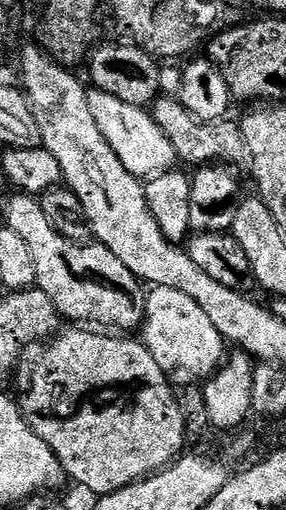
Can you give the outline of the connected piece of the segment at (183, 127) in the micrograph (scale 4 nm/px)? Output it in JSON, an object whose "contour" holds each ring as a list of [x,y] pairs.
{"contour":[[[160,95],[149,111],[153,122],[161,128],[161,134],[169,138],[176,157],[194,166],[235,166],[247,154],[247,143],[243,137],[243,129],[238,119],[224,118],[222,120],[198,120],[178,98]]]}

